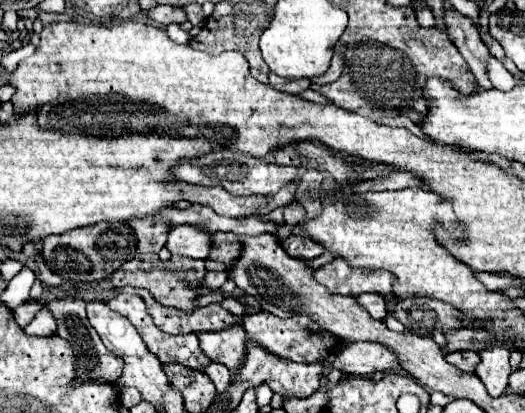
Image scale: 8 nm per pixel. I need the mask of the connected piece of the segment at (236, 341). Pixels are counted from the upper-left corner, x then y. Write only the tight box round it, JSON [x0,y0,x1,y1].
[198,325,246,371]

